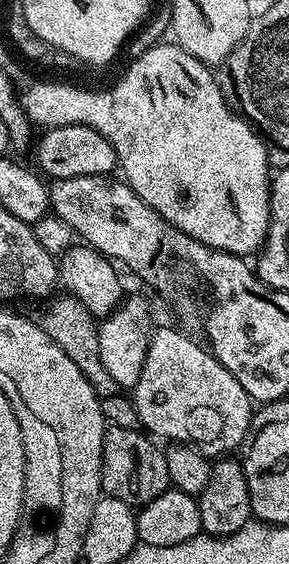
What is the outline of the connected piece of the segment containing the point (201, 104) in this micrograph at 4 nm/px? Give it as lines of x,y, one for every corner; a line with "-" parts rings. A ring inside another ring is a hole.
160,42
154,44
152,48
146,48
140,56
134,57
130,61
132,64
123,72
123,77
112,86
108,92
94,92
91,88
78,88
75,84
54,84
51,80
39,80
36,84
31,84
27,89
22,89
21,103
25,114
31,119
32,125
40,129
60,128
66,124
87,124
97,134
101,134
111,143
115,151
115,159
118,167
123,168
122,179
134,190
138,196
145,201
150,208
157,210
161,218
165,218
170,224
182,230
185,234
192,236
194,240
199,240
203,244
208,244
211,248
216,248
222,252
228,252
234,256
244,258
258,253
263,247
263,242
267,238
267,228
271,224
271,182
273,179
273,167
267,161
267,148
264,137
236,109
231,109
228,97
223,95
220,81
217,79
208,65
202,64
193,54
189,54
177,44
166,44

